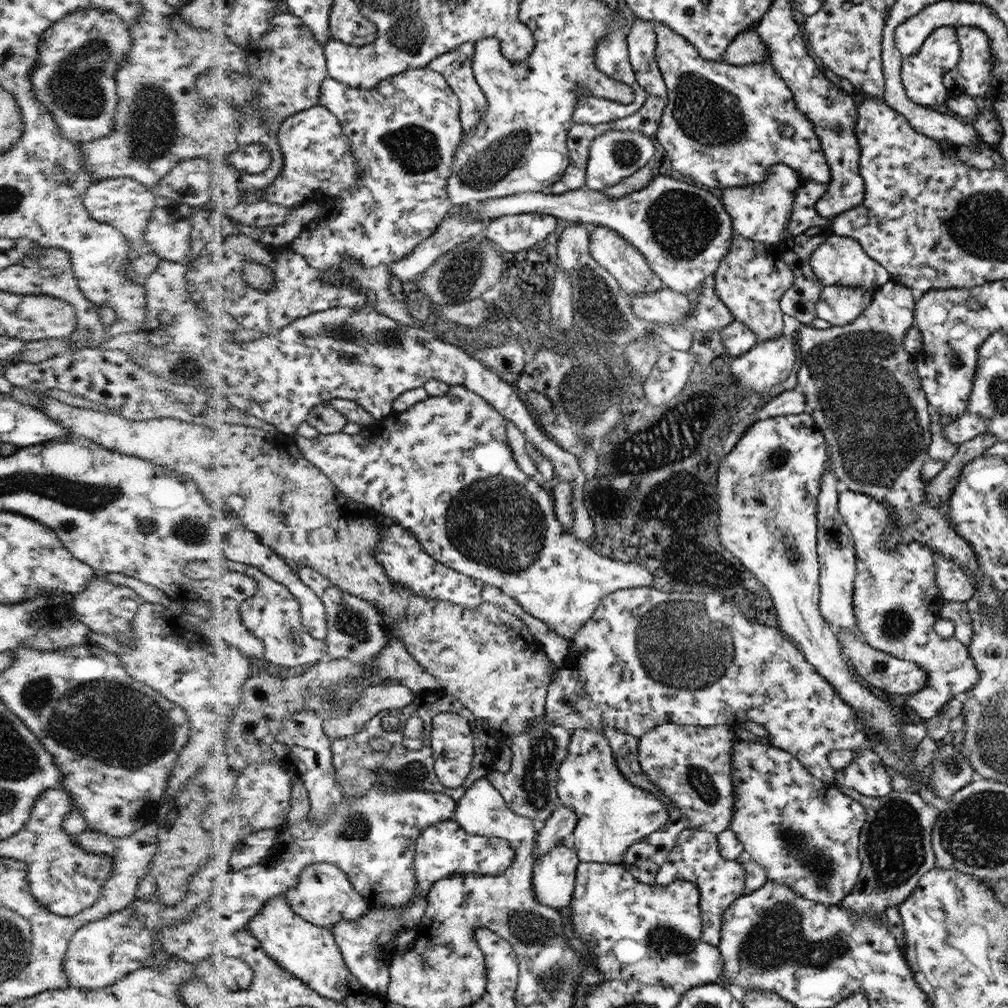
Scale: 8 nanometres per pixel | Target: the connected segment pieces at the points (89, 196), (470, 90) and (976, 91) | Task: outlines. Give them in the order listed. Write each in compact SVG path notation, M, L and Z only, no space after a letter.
M111 177L94 181L89 185L89 188L86 188L85 194L82 196L82 205L88 212L88 215L93 220L97 220L97 222L108 224L110 227L117 229L130 244L123 276L132 283L141 281L133 273L130 264L133 259L149 252L148 244L144 241L144 228L156 198L157 196L152 193L151 189L145 188L136 180L125 177Z
M474 42L463 43L457 51L439 56L428 66L444 73L456 95L460 97L460 121L463 135L471 135L471 129L479 123L486 113L484 94L472 75Z
M956 26L960 59L943 78L949 96L967 95L983 101L992 77L994 56L984 30L973 26Z

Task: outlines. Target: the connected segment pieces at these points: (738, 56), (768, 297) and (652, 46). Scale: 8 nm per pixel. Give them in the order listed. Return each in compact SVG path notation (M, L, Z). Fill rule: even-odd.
M749 28L741 32L728 44L723 62L733 66L757 63L765 57L767 45L756 30Z
M733 232L731 236L731 247L728 254L720 260L720 266L711 277L714 293L721 299L721 302L729 309L732 317L742 322L747 328L756 334L757 343L766 341L781 335L782 321L781 309L778 305L780 296L793 284L793 275L783 259L779 256L780 245L772 243L760 243L747 240Z
M641 19L635 20L628 36L628 58L632 64L632 69L636 73L637 84L648 95L655 95L656 97L667 100L667 86L664 84L664 79L661 76L659 66L656 64L656 34L653 32L651 26L647 21Z

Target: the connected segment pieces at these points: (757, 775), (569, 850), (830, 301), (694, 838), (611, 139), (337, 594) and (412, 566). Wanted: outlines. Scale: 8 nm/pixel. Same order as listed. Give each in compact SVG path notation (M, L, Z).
M733 741L731 756L732 784L735 785L735 814L731 827L744 851L764 868L767 881L788 884L797 896L816 903L839 905L851 890L861 868L857 847L861 826L865 822L864 808L848 791L835 783L817 780L791 753L773 748L768 742Z
M567 840L533 861L533 889L536 900L551 908L563 908L572 900L576 866L580 859Z
M847 286L823 287L814 306L816 317L835 327L852 323L869 306L872 293Z
M687 826L677 834L674 845L667 853L663 864L657 869L654 881L665 885L675 880L687 880L699 888L699 907L703 921L703 939L713 947L720 942L720 924L724 911L744 892L744 868L737 860L725 860L719 851L716 835L712 832L698 831Z
M607 131L593 139L588 148L584 188L601 191L627 178L653 158L655 147L645 134L631 131Z
M297 566L298 575L301 580L310 586L323 601L327 610L329 621L329 632L325 638L330 658L350 658L354 663L367 663L379 654L391 640L386 630L384 618L376 612L375 606L369 604L367 599L345 592L338 587L330 578L317 572L312 566Z
M394 523L385 528L384 539L377 544L376 560L380 561L385 572L396 581L396 584L404 584L419 596L453 602L465 609L476 608L483 601L483 584L480 580L465 576L464 573L449 568L449 565L441 564L436 557L425 552L421 542L418 542L415 535L403 525Z

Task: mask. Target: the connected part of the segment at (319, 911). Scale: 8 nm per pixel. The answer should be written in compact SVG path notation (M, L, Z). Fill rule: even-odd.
M321 862L305 867L297 886L285 892L293 910L305 920L323 928L336 926L342 920L361 920L370 910L370 904L356 891L348 873L336 864Z

